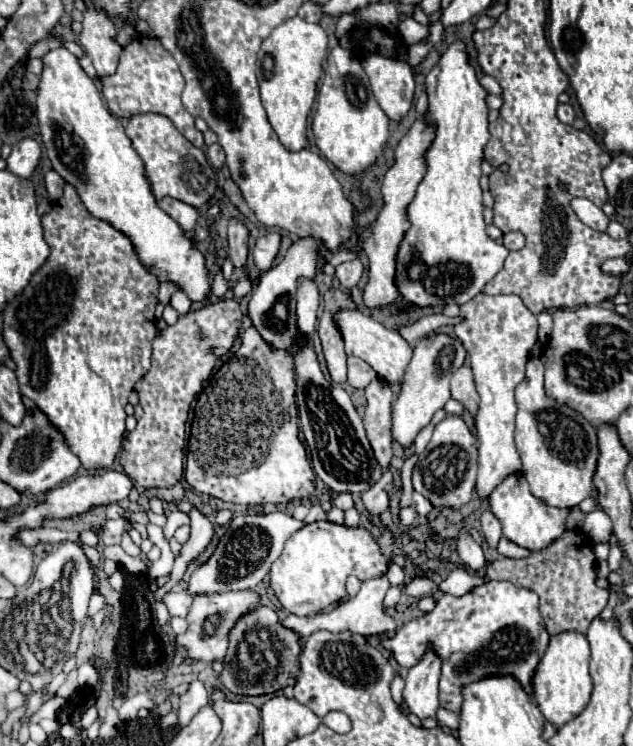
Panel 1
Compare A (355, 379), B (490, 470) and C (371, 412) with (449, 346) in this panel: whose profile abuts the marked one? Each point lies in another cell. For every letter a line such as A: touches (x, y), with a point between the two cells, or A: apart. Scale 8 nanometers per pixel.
A: apart
B: touches (462, 345)
C: touches (391, 422)

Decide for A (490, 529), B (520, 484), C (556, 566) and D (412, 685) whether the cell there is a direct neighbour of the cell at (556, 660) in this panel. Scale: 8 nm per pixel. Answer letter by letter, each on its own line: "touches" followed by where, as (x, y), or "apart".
A: apart
B: apart
C: touches (567, 630)
D: apart

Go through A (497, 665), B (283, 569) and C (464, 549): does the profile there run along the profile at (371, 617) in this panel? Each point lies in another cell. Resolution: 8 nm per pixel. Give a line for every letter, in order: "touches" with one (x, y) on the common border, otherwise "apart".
A: touches (389, 635)
B: touches (317, 612)
C: apart

